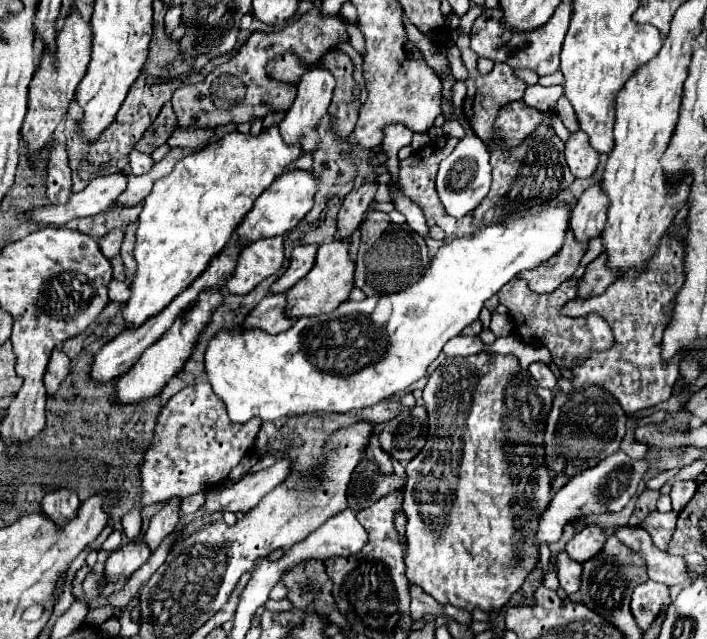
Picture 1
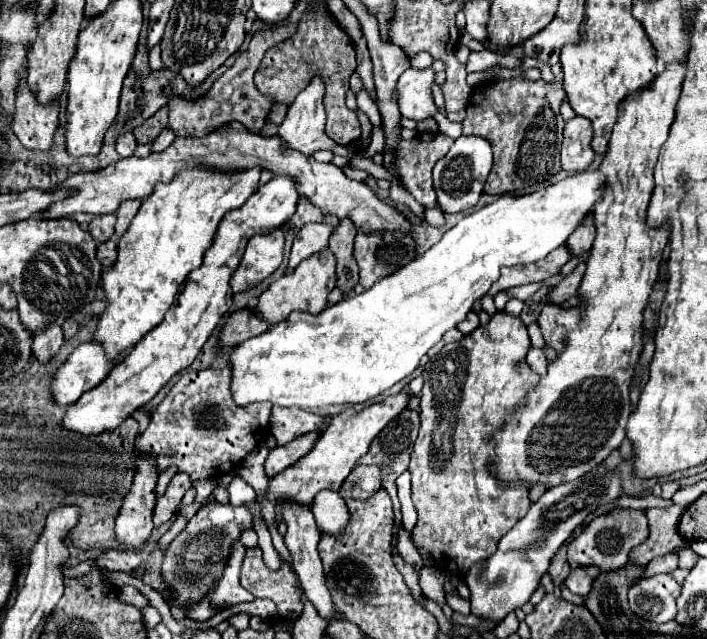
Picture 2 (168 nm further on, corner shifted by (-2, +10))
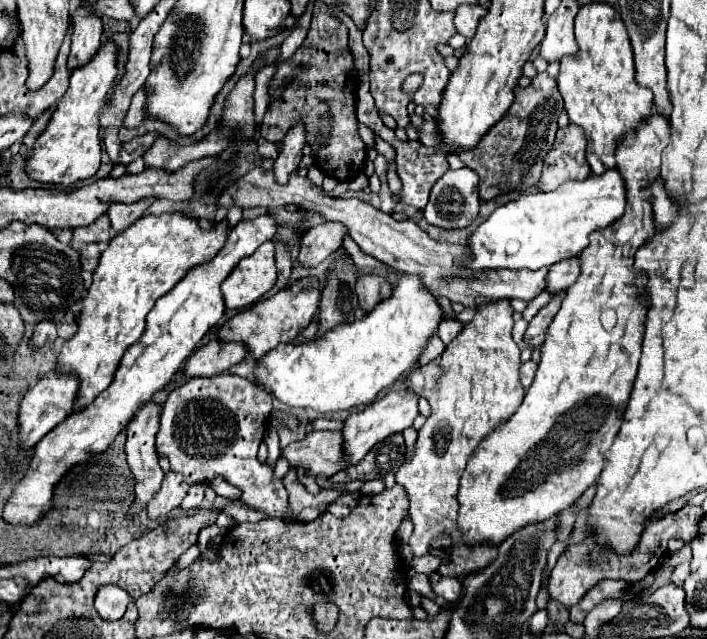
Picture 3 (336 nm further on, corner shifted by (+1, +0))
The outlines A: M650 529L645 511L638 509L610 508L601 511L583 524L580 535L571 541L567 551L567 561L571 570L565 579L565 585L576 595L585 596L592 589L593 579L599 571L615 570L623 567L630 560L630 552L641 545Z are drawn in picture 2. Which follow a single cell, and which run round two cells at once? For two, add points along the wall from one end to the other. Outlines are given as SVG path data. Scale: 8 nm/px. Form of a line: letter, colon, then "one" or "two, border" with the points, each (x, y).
A: two, border (571, 568), (577, 565), (594, 565), (599, 570)

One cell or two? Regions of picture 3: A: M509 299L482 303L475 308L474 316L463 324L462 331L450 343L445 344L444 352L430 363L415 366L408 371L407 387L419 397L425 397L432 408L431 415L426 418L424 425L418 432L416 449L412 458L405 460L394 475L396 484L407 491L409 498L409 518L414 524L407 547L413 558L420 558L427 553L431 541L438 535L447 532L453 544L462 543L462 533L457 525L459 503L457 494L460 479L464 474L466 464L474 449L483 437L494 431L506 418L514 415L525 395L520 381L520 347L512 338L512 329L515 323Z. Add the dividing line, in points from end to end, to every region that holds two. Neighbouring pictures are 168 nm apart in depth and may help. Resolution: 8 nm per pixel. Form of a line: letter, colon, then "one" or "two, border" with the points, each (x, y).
A: one

